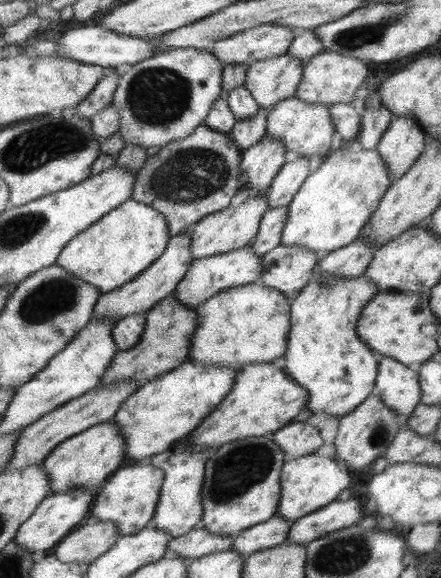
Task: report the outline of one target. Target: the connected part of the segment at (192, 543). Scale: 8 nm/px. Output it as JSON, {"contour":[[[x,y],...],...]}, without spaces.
{"contour":[[[195,527],[191,531],[171,538],[167,546],[167,554],[176,557],[197,559],[210,553],[231,550],[234,538],[228,535],[217,535],[206,529]]]}

